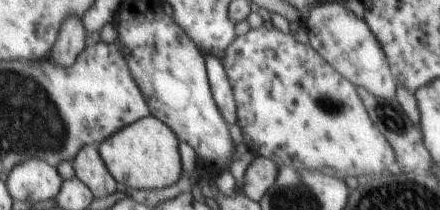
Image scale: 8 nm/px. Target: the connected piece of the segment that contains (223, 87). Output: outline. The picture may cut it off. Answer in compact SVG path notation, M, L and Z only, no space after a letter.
M203 52L203 60L207 66L207 78L209 78L209 86L215 98L215 104L221 112L221 118L227 126L236 124L235 103L229 86L226 74L224 73L221 59L211 52Z

